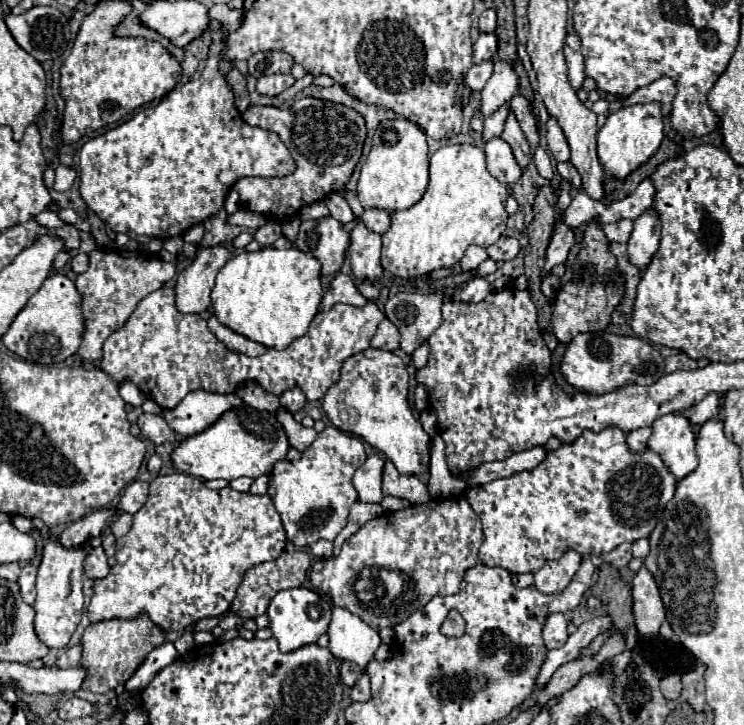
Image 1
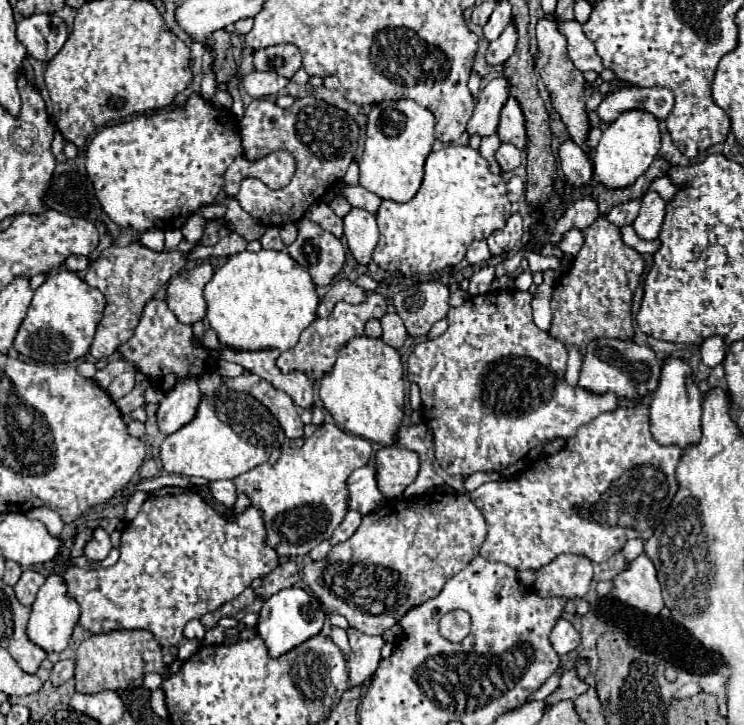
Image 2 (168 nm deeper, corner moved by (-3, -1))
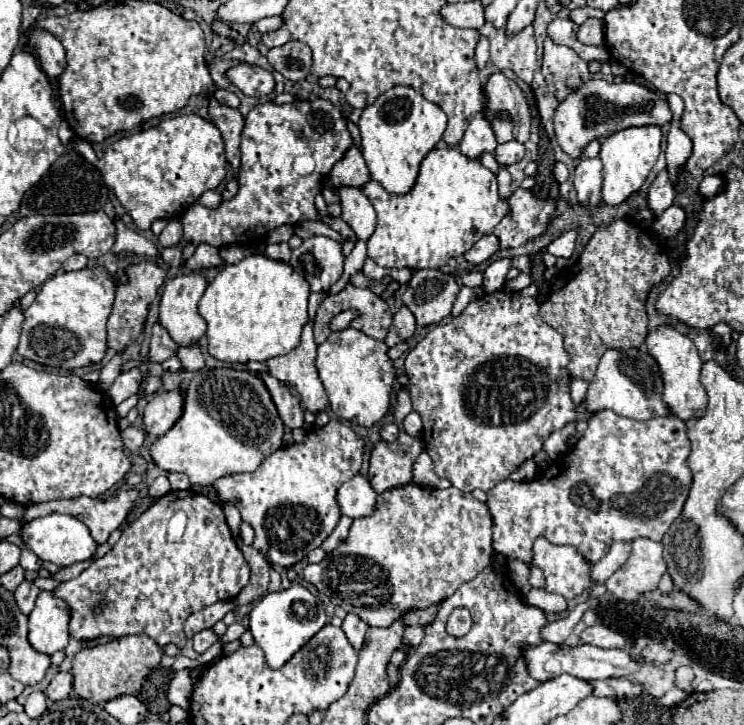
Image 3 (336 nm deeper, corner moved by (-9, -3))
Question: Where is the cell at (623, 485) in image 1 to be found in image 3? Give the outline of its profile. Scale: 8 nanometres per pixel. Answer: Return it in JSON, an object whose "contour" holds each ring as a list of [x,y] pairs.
{"contour":[[[613,410],[595,412],[593,418],[589,420],[589,426],[587,426],[585,434],[575,444],[575,448],[571,448],[559,460],[559,465],[553,464],[548,470],[545,470],[543,472],[543,478],[537,478],[537,480],[531,480],[531,482],[503,480],[503,482],[499,482],[495,488],[491,488],[487,492],[487,506],[489,506],[489,512],[493,516],[493,550],[497,554],[501,554],[507,562],[521,560],[525,564],[531,564],[533,542],[539,536],[545,536],[551,544],[569,544],[569,546],[575,546],[585,556],[585,560],[593,564],[593,562],[599,562],[605,556],[605,550],[609,550],[609,544],[613,544],[613,542],[633,542],[633,538],[641,538],[641,536],[659,542],[663,538],[663,534],[669,530],[671,522],[681,514],[683,502],[685,502],[685,498],[689,494],[689,488],[691,488],[691,472],[689,472],[689,466],[687,466],[687,456],[689,456],[689,440],[687,440],[687,432],[685,432],[685,422],[679,420],[679,418],[675,418],[675,416],[673,418],[669,418],[669,416],[653,418],[649,422],[637,422],[637,420],[631,420],[631,418],[623,418],[623,416],[615,414]]]}

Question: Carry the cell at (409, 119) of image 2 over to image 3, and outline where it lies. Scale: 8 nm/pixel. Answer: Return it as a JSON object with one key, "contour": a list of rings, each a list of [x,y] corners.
{"contour":[[[395,86],[387,92],[383,92],[371,106],[367,106],[363,110],[363,116],[359,120],[359,130],[361,130],[361,140],[363,140],[361,152],[363,152],[363,158],[369,166],[371,178],[377,180],[389,194],[409,194],[409,190],[417,182],[417,170],[421,168],[425,154],[429,154],[435,148],[435,144],[441,140],[445,126],[447,126],[445,112],[437,104],[425,100],[413,88]]]}

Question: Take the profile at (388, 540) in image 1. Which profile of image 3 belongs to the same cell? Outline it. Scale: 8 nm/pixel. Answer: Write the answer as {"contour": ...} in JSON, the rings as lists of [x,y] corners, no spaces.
{"contour":[[[407,484],[403,488],[395,488],[395,490],[387,490],[383,492],[379,498],[377,498],[377,508],[373,512],[373,516],[367,516],[367,518],[357,518],[353,520],[353,526],[349,530],[349,536],[343,540],[343,544],[339,544],[339,548],[335,548],[331,554],[327,554],[319,564],[309,564],[305,570],[303,570],[303,576],[309,584],[313,584],[321,594],[325,594],[335,606],[341,606],[345,612],[349,614],[357,614],[363,622],[367,622],[369,626],[373,628],[389,628],[395,620],[401,618],[403,612],[409,612],[409,610],[425,610],[445,598],[449,598],[459,584],[475,578],[485,566],[489,566],[491,562],[491,554],[493,554],[493,548],[491,548],[491,532],[493,532],[493,522],[491,522],[491,514],[487,510],[487,504],[475,500],[469,492],[461,492],[457,488],[447,488],[447,490],[431,490],[431,488],[423,488],[423,486],[417,486],[417,484]]]}

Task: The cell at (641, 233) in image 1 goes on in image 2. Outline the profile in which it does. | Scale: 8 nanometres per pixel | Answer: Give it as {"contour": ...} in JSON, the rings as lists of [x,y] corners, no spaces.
{"contour":[[[647,192],[641,198],[639,216],[633,222],[633,228],[641,238],[653,240],[659,236],[659,230],[661,230],[663,218],[665,218],[665,206],[667,206],[667,202],[657,192]]]}

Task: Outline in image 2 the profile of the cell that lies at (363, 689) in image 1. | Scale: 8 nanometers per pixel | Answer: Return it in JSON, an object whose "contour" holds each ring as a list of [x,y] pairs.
{"contour":[[[347,628],[347,636],[349,636],[349,646],[351,646],[351,654],[347,658],[349,682],[351,686],[365,684],[379,666],[383,638],[367,636],[355,628]]]}

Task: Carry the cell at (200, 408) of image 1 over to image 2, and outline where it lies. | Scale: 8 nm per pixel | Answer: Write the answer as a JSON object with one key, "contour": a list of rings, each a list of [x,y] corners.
{"contour":[[[185,378],[165,392],[157,408],[157,424],[163,434],[177,432],[191,416],[195,416],[195,404],[199,404],[199,388],[195,378]]]}

